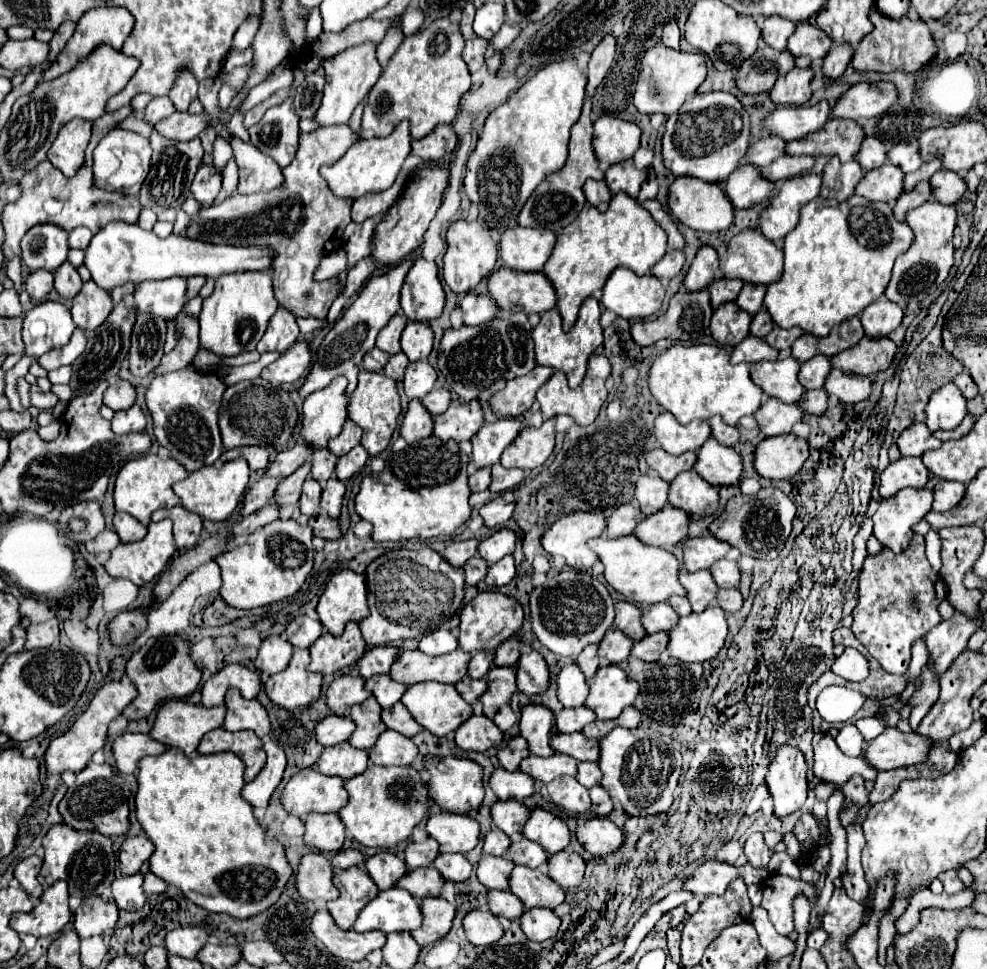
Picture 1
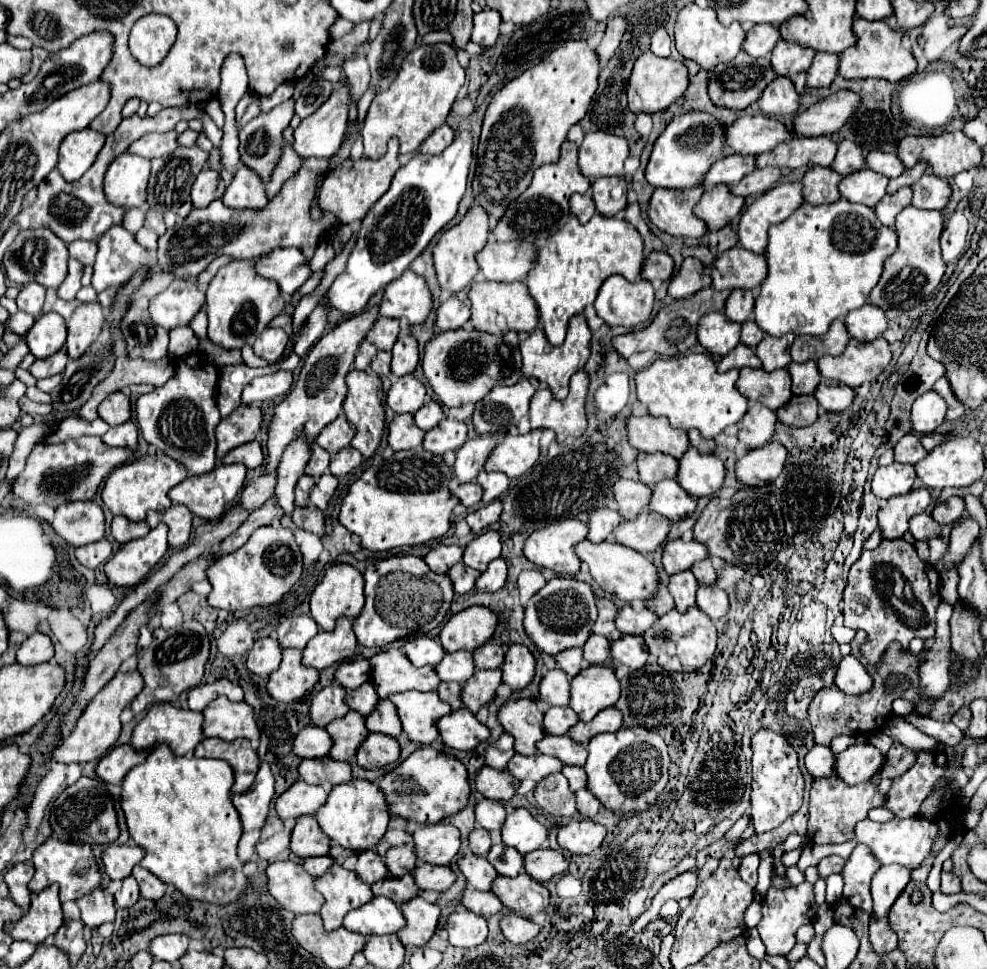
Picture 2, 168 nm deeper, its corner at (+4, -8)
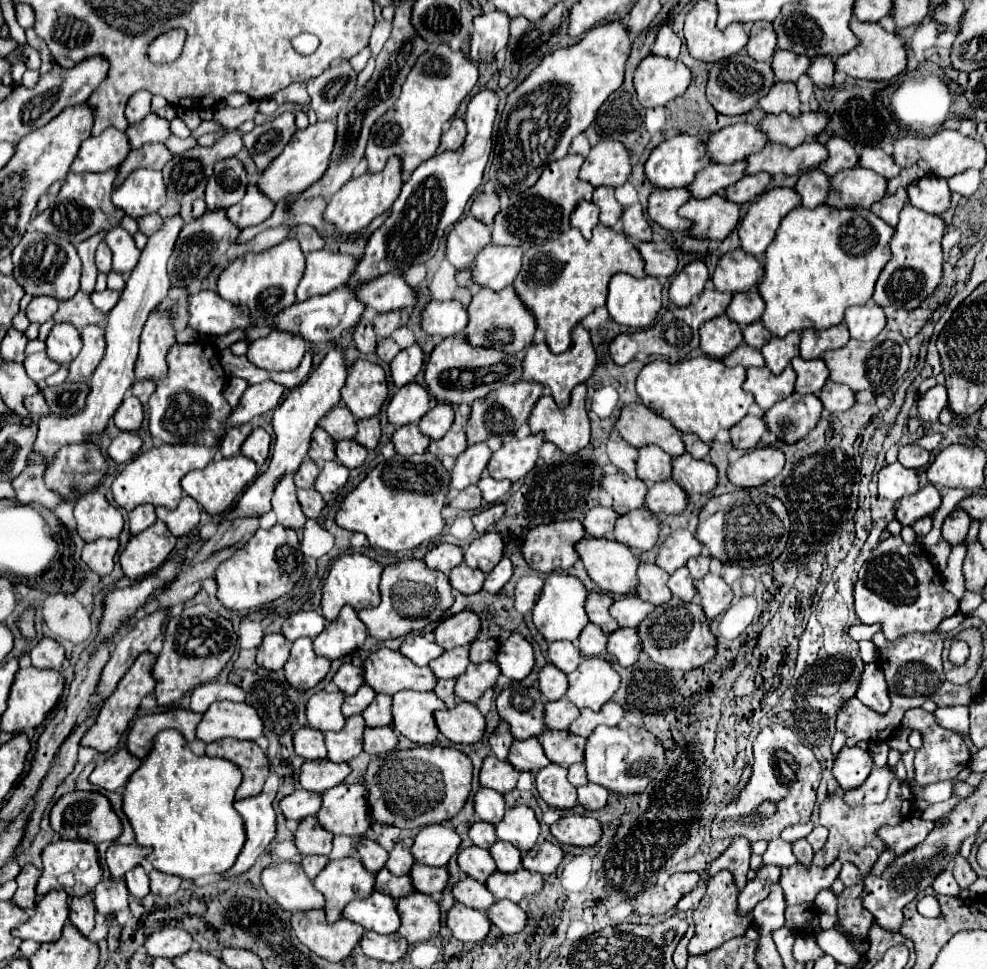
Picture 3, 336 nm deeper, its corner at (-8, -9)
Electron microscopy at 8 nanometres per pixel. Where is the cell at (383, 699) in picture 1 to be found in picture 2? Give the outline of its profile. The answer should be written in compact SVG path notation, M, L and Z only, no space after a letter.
M366 682L362 684L360 688L348 692L348 706L364 716L368 716L368 712L374 712L376 710L376 704L380 702L380 698L376 696L376 690L372 688L372 682Z

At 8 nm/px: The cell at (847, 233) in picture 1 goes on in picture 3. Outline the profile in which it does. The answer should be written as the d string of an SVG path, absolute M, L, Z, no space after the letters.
M820 205L820 207L816 207L816 209L808 209L808 207L796 207L796 209L792 209L792 213L788 213L788 215L782 219L780 229L778 229L778 233L776 233L776 239L772 241L772 245L770 245L770 247L766 249L766 253L764 253L764 275L762 275L762 279L758 281L758 293L760 293L760 297L762 297L764 305L766 305L766 309L764 309L764 313L762 313L762 323L764 323L764 327L766 327L772 335L784 337L784 335L788 335L790 331L802 331L802 327L808 327L808 329L830 329L830 327L842 323L844 311L846 311L848 307L852 307L852 305L864 305L864 303L868 303L868 301L872 299L874 283L876 283L880 271L884 269L884 265L886 265L888 259L890 259L890 247L888 247L888 243L890 243L892 235L894 235L894 229L892 229L890 225L886 225L880 217L876 217L874 213L870 213L868 209L830 209L830 207L826 207L826 205Z

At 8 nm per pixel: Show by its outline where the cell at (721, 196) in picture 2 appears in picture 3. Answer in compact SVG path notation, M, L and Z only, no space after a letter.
M712 195L708 199L690 199L680 207L680 217L690 219L690 237L696 239L724 239L738 225L740 205L726 201L722 195Z

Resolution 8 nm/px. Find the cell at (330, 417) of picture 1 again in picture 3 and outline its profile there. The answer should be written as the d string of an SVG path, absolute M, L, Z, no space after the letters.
M286 475L276 485L274 497L272 497L272 511L278 515L278 523L286 529L302 529L306 523L306 515L300 509L300 503L296 499L296 485L292 475Z

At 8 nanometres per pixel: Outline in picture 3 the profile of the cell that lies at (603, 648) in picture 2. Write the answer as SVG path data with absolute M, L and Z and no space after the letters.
M588 623L578 637L578 649L584 657L600 657L606 653L606 635L598 625Z

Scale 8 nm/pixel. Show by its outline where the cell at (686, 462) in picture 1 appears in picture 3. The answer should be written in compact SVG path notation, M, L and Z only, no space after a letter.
M656 445L642 447L642 449L638 449L636 475L646 485L670 479L670 475L672 475L672 457L668 453L664 453L662 449L658 449Z

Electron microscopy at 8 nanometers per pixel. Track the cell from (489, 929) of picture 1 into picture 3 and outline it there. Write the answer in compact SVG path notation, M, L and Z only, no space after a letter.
M456 903L448 911L446 925L452 931L452 935L464 943L466 941L470 941L470 943L482 941L490 931L490 921L484 913L480 913L478 909L468 909L460 903Z

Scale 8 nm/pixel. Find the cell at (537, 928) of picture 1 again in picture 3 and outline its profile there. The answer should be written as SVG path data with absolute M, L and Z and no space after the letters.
M498 899L492 909L486 909L486 913L490 923L494 923L506 935L514 935L526 925L526 913L508 899Z

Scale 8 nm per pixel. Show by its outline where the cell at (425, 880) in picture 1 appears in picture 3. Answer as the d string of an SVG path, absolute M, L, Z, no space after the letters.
M386 867L378 871L376 875L376 881L374 881L374 889L392 897L392 899L400 899L400 897L406 897L410 893L414 893L414 885L412 885L412 879L410 875L392 875Z

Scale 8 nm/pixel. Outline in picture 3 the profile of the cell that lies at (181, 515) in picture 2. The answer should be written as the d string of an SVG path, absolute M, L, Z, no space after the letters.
M184 495L176 509L170 511L164 507L156 507L156 515L168 525L174 537L186 537L192 533L192 529L196 529L200 521L200 505L196 503L196 499Z

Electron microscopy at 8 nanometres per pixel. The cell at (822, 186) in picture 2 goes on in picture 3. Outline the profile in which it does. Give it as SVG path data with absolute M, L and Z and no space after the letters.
M812 169L804 175L800 175L794 189L800 193L802 205L810 207L810 209L822 205L828 195L828 181L830 181L830 177L824 175L820 169Z

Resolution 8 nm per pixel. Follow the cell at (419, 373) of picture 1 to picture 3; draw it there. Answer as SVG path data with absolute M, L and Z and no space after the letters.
M408 383L400 387L388 403L386 415L394 427L402 427L408 423L418 423L426 411L430 409L430 395L418 383Z

